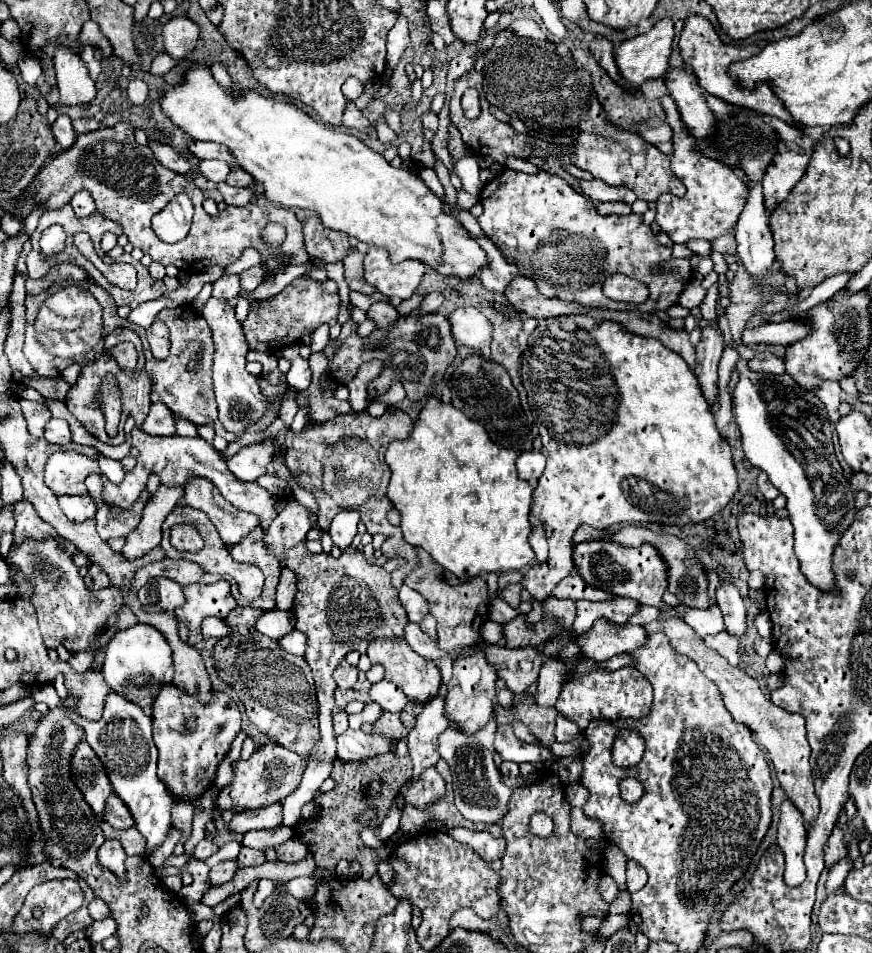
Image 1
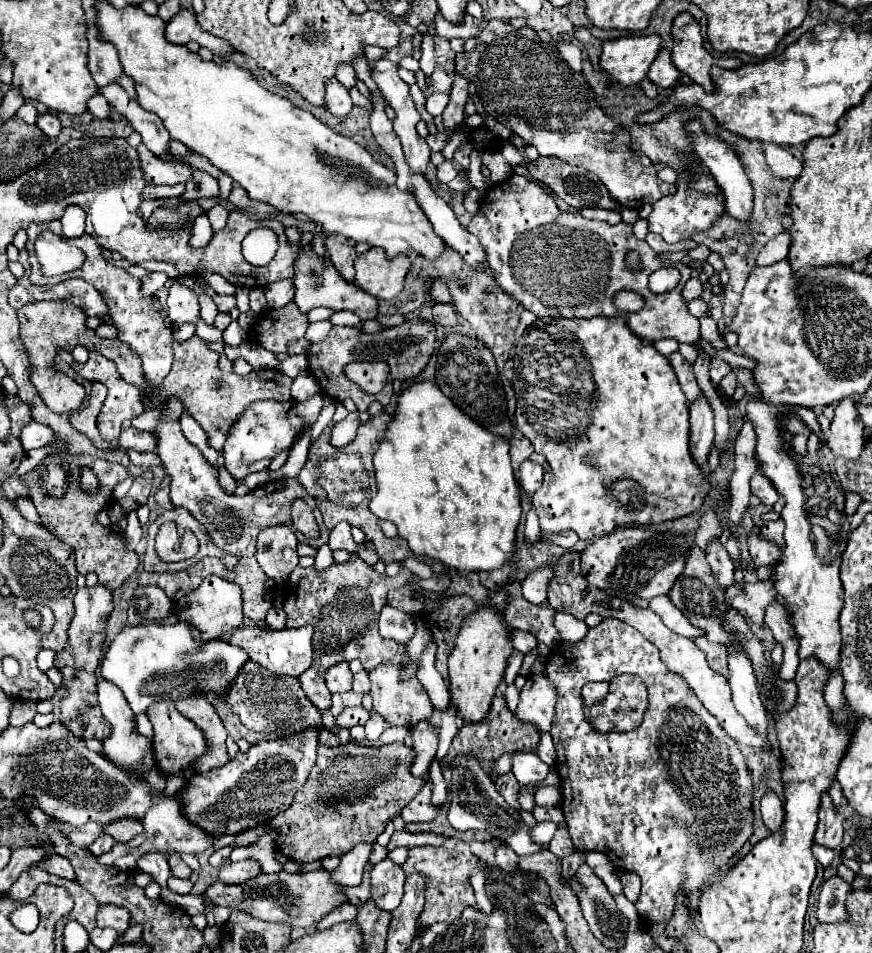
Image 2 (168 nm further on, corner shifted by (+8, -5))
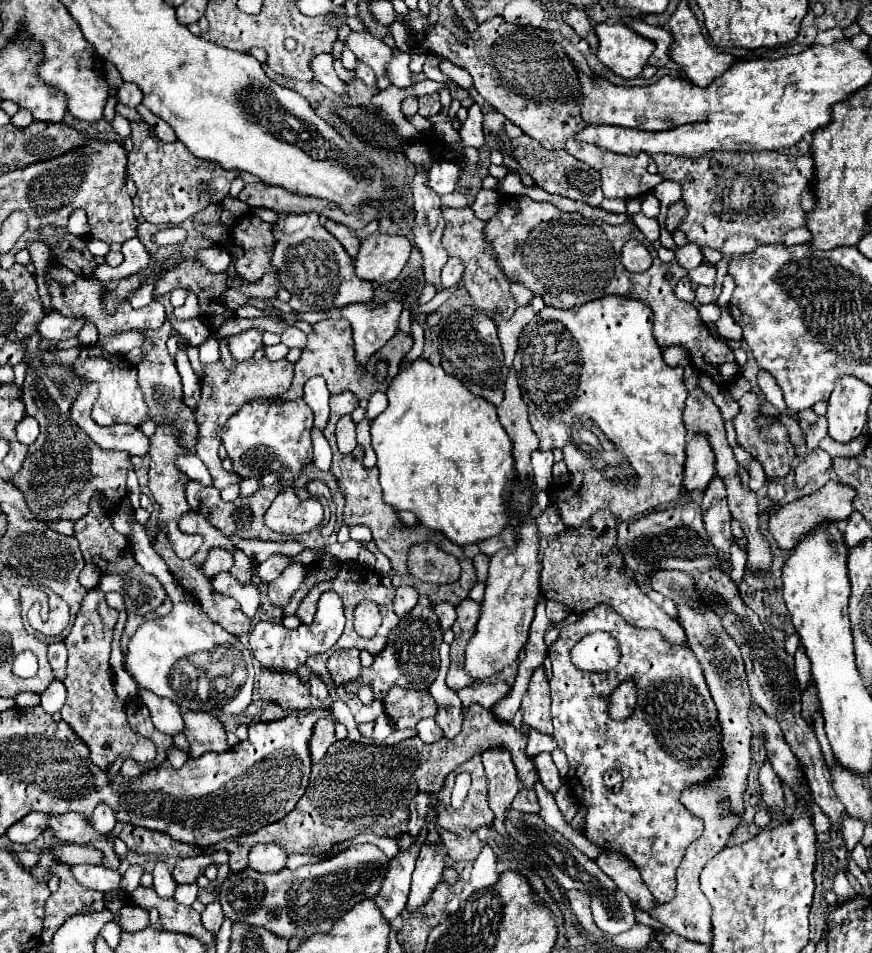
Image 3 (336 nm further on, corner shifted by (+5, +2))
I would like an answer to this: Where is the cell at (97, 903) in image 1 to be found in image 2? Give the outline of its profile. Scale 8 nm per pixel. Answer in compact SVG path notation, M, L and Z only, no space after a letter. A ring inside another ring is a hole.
M100 905L96 925L98 927L112 927L112 929L116 929L122 935L130 927L130 913L124 907Z

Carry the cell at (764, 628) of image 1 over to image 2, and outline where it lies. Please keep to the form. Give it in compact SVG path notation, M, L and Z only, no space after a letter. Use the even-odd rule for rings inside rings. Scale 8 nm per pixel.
M744 581L740 587L742 587L742 593L732 599L732 605L738 611L746 611L752 623L762 625L766 607L776 599L772 581L758 581L758 583Z

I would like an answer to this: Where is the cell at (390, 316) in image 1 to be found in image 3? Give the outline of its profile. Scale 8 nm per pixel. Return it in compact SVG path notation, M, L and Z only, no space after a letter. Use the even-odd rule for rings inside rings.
M315 212L309 214L281 214L279 220L275 222L275 230L273 236L277 240L275 244L275 252L273 252L273 266L277 266L279 270L279 282L281 286L285 286L291 294L289 306L295 312L313 312L313 310L331 310L331 306L335 308L343 308L347 304L355 304L355 302L363 302L369 304L373 300L373 284L367 280L357 278L355 274L355 266L353 260L349 258L349 254L341 248L341 244L335 240L333 234L329 234L321 222L319 216Z

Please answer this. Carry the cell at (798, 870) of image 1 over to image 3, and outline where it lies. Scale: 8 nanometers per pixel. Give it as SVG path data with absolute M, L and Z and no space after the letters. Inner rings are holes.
M765 762L759 770L759 784L761 784L761 796L769 808L769 812L783 812L785 800L783 800L783 788L779 776L773 772L771 764Z

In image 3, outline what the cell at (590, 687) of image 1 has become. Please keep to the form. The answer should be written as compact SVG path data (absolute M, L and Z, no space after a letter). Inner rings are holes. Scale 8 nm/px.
M627 678L609 696L607 710L609 710L609 716L613 720L621 722L621 720L627 720L633 716L635 704L637 704L637 682L633 678Z

